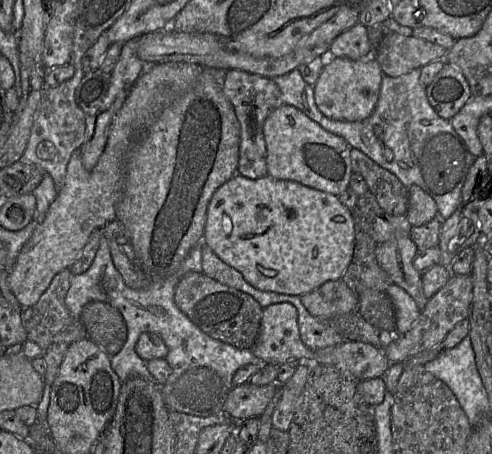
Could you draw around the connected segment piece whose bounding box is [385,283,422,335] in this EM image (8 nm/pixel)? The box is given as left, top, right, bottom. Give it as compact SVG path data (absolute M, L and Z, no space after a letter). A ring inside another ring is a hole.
M394 283L389 285L385 292L395 309L395 333L402 335L411 329L422 310L402 287Z

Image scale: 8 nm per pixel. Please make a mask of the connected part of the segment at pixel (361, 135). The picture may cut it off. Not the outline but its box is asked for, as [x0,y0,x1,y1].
[272,68,476,220]

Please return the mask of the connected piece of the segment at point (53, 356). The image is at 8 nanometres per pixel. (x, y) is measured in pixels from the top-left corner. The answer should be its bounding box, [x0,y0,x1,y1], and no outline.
[21,269,88,386]

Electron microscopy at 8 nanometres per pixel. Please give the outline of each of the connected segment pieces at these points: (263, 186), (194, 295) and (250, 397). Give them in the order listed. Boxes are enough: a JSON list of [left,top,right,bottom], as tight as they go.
[[203,173,355,296],[175,272,263,349],[223,382,279,422]]

